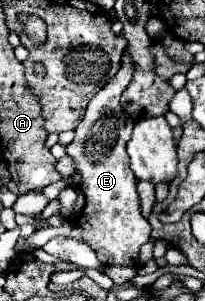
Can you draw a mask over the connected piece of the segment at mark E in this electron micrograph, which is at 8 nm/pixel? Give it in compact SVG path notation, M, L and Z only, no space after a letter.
M122 55L122 67L120 71L114 75L114 79L100 89L88 103L86 107L86 115L80 121L80 125L76 127L76 137L74 141L68 145L68 155L74 159L75 172L82 173L82 181L76 186L78 197L74 204L69 221L81 227L84 230L84 241L96 251L98 259L102 265L130 265L130 267L138 267L138 251L140 245L144 245L150 239L150 223L142 217L140 211L140 197L136 193L136 177L132 173L132 169L128 167L128 153L126 153L126 143L130 139L132 133L132 119L122 111L120 107L120 95L122 91L128 87L130 79L132 79L132 61L128 59L128 55Z

